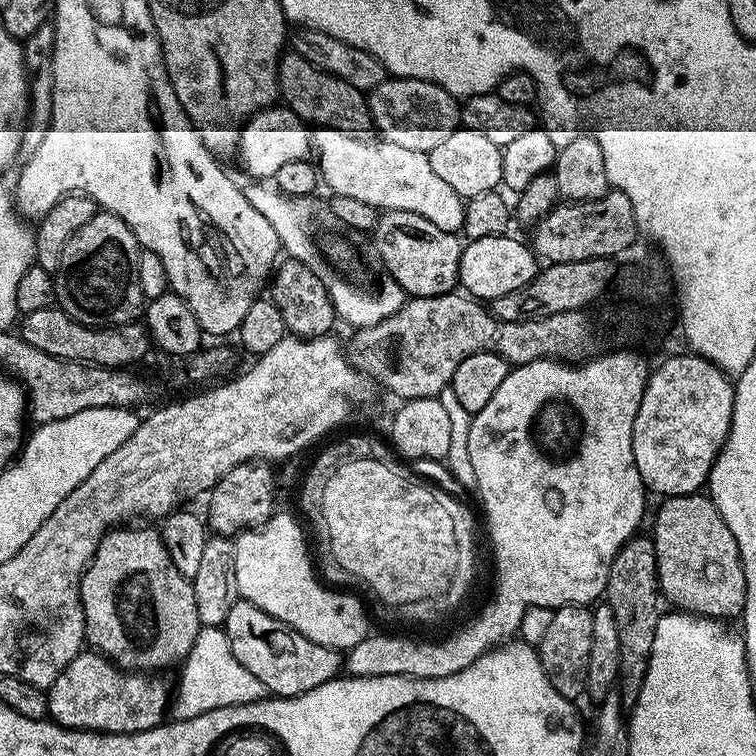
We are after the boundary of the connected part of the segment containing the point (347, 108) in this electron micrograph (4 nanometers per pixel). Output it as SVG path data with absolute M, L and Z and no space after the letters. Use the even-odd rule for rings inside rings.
M288 50L281 55L280 65L276 67L276 87L279 99L295 116L309 125L337 128L353 134L367 133L367 128L373 127L365 93L342 82L337 76L331 76L328 72L316 68L294 51Z

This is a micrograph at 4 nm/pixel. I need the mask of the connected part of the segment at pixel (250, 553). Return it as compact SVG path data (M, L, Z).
M273 514L260 527L239 533L234 541L237 550L234 574L237 576L237 590L243 599L249 600L266 614L290 626L298 634L310 638L310 642L318 642L318 646L347 650L358 646L358 642L369 636L368 612L364 609L363 602L358 597L344 592L348 590L333 590L321 583L310 555L309 541L304 541L304 532L294 517Z

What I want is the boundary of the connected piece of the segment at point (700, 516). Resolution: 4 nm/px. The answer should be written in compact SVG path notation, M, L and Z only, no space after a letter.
M704 494L690 496L669 496L663 501L660 513L652 524L650 539L656 551L656 579L660 582L663 599L677 609L701 618L715 618L728 622L731 616L743 617L746 598L746 578L744 564L740 561L738 542L730 534L730 526L716 509L712 499Z

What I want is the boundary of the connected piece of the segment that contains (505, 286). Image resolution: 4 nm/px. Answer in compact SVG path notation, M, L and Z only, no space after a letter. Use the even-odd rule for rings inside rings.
M512 234L468 240L460 255L459 287L467 295L481 302L491 302L494 298L502 298L502 294L522 290L534 279L538 271L535 251L525 241L524 244L515 240Z

